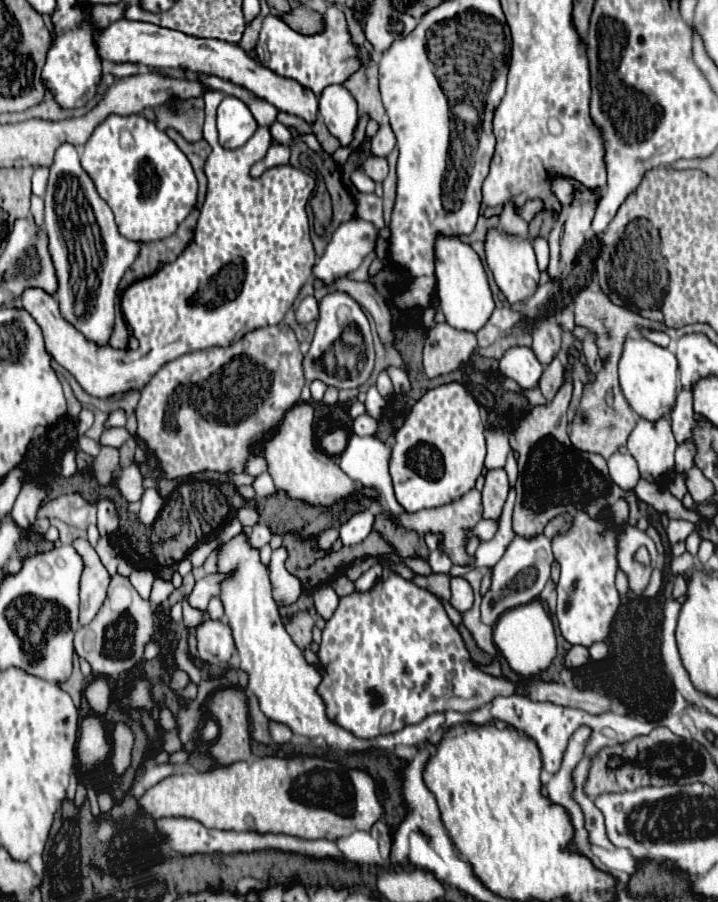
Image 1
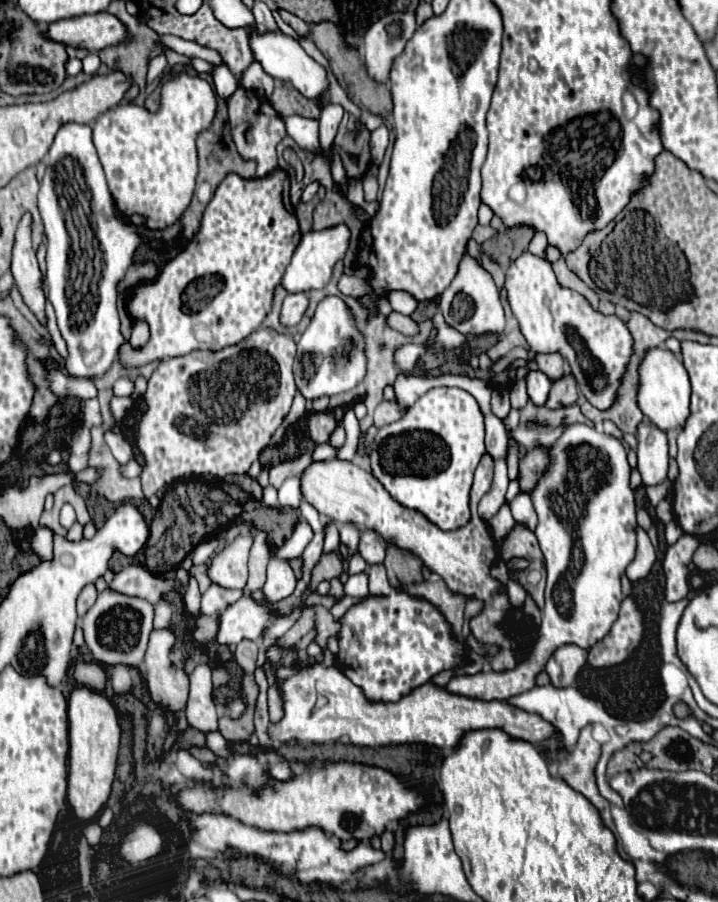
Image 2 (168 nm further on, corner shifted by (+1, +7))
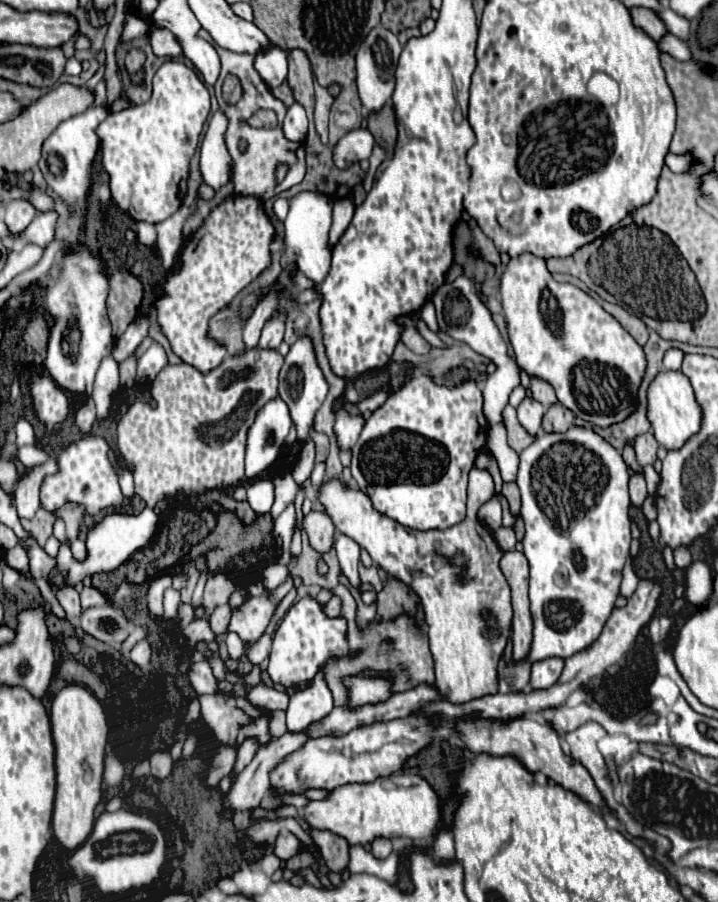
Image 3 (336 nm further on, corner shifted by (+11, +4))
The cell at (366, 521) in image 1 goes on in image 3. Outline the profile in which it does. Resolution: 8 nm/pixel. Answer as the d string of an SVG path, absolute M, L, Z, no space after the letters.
M337 532L337 540L335 540L335 550L339 556L339 564L343 574L349 578L349 584L361 592L361 580L359 580L359 544L355 540L351 540L349 536Z

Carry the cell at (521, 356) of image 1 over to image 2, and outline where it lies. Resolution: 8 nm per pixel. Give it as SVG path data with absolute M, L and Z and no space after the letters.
M529 371L525 375L525 381L527 381L527 393L529 393L529 399L535 403L535 405L543 405L545 399L547 399L547 393L549 393L549 387L551 387L551 381L545 373L541 371Z

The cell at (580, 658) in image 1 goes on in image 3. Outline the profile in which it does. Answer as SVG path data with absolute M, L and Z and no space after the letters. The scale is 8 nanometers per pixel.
M545 658L545 660L539 660L531 666L531 688L533 690L545 690L549 686L553 686L561 672L563 672L563 660L561 658Z

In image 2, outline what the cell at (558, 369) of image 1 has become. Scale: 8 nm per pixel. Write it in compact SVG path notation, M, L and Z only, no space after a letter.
M565 373L563 377L559 377L551 383L551 393L549 393L545 405L549 409L555 409L561 405L571 405L577 399L579 399L579 389L575 385L575 379L571 377L571 373Z

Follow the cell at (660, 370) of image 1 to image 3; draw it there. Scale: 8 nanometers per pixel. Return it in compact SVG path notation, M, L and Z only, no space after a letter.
M661 372L647 392L649 398L649 420L653 426L653 436L665 450L679 450L693 434L701 430L701 406L697 404L693 386L683 372Z

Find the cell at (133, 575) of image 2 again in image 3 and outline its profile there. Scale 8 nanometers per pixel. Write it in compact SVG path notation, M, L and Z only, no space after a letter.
M93 586L83 588L83 590L79 592L79 596L81 596L81 608L83 608L83 610L87 610L87 608L91 608L91 606L105 606L105 604L107 604L107 598L105 598L97 588L93 588Z

